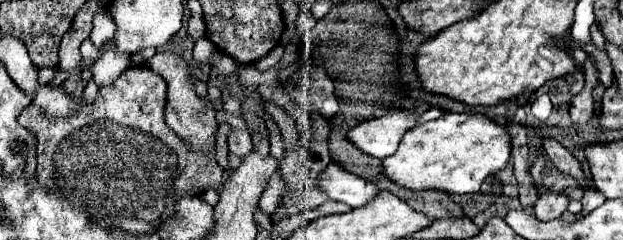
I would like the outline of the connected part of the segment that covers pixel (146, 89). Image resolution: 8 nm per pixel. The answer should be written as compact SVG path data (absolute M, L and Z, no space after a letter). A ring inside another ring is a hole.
M145 65L129 67L119 75L113 85L101 87L101 99L87 103L83 101L83 109L75 117L67 119L47 119L45 113L37 105L29 105L21 111L17 121L37 135L37 183L59 197L67 199L73 207L85 211L95 223L113 221L123 217L143 219L155 223L161 219L165 207L181 197L201 195L207 189L219 189L223 181L221 167L211 161L209 155L197 153L183 139L179 139L165 123L163 107L165 107L167 83L155 71ZM105 119L105 129L81 129L85 125L93 125L95 121Z

